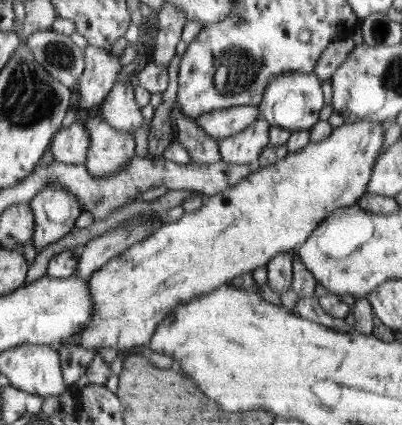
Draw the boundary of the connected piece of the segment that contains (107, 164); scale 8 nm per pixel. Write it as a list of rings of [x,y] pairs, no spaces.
[[[97,110],[80,120],[91,134],[91,147],[86,160],[89,173],[103,178],[127,168],[127,163],[135,156],[136,143],[130,132],[116,129],[96,114]]]

